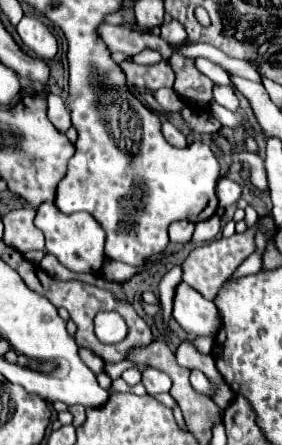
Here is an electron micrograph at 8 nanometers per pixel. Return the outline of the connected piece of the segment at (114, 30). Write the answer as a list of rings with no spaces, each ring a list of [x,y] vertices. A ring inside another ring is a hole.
[[[104,24],[104,26],[100,26],[100,36],[108,42],[108,48],[112,52],[124,52],[128,56],[134,56],[134,54],[142,52],[144,48],[154,48],[166,60],[172,54],[172,48],[168,46],[168,42],[164,42],[160,36],[156,36],[152,32],[140,32],[140,30],[132,30],[132,28],[124,28],[124,26]]]

